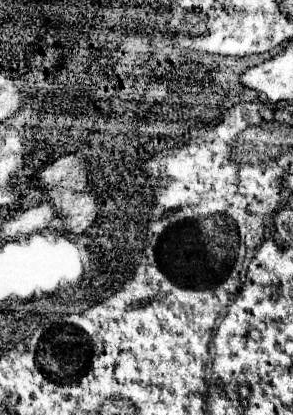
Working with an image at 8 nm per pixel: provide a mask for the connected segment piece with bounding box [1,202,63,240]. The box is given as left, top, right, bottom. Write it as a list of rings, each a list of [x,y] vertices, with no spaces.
[[[43,202],[39,206],[33,206],[33,208],[27,208],[21,216],[5,222],[1,226],[1,238],[5,240],[13,240],[17,238],[19,234],[33,234],[37,230],[45,230],[45,228],[61,228],[63,226],[63,218],[57,216],[57,210],[53,204],[49,202]]]

